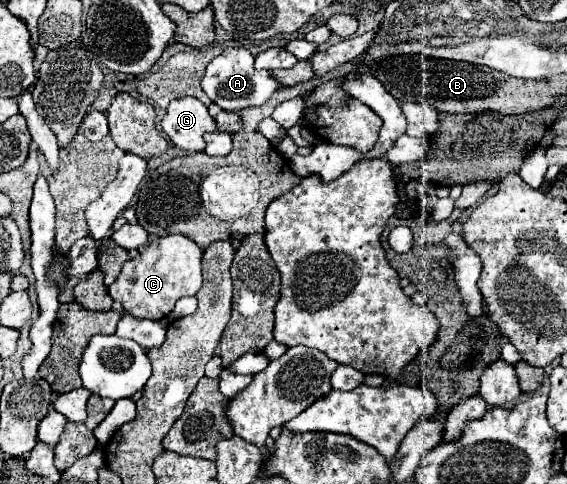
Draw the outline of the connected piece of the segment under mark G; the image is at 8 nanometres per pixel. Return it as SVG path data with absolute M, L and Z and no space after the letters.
M182 97L168 105L162 119L162 131L178 149L196 153L204 149L202 135L216 131L216 123L196 97Z

